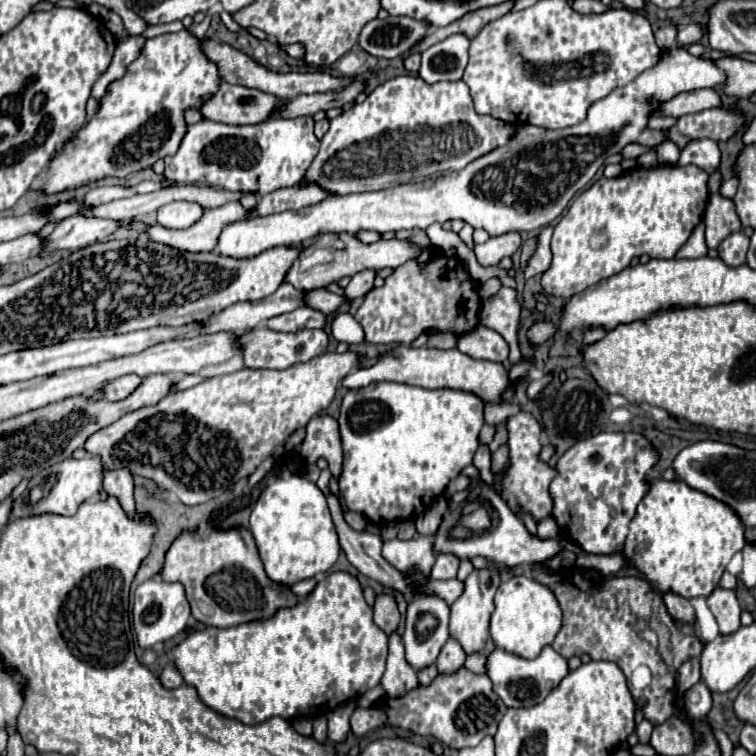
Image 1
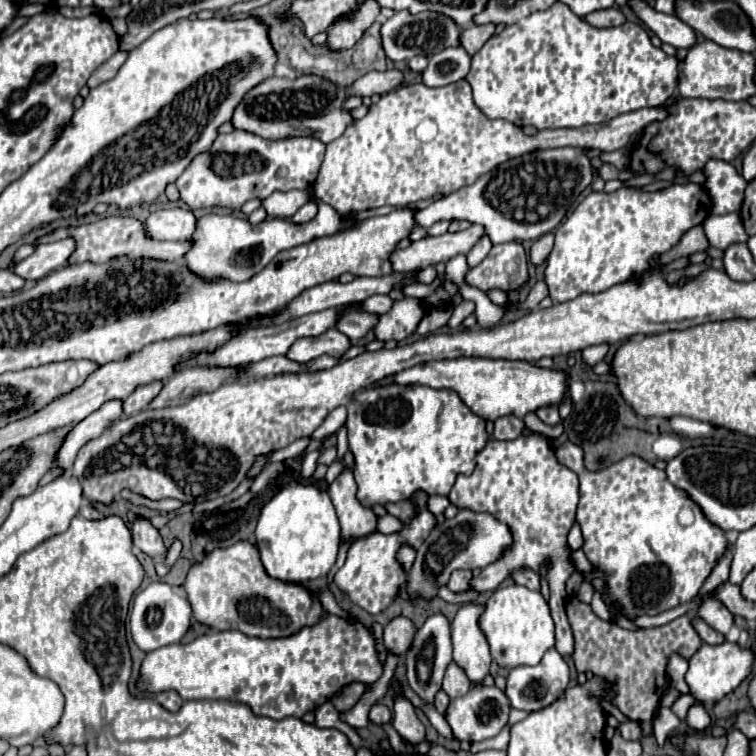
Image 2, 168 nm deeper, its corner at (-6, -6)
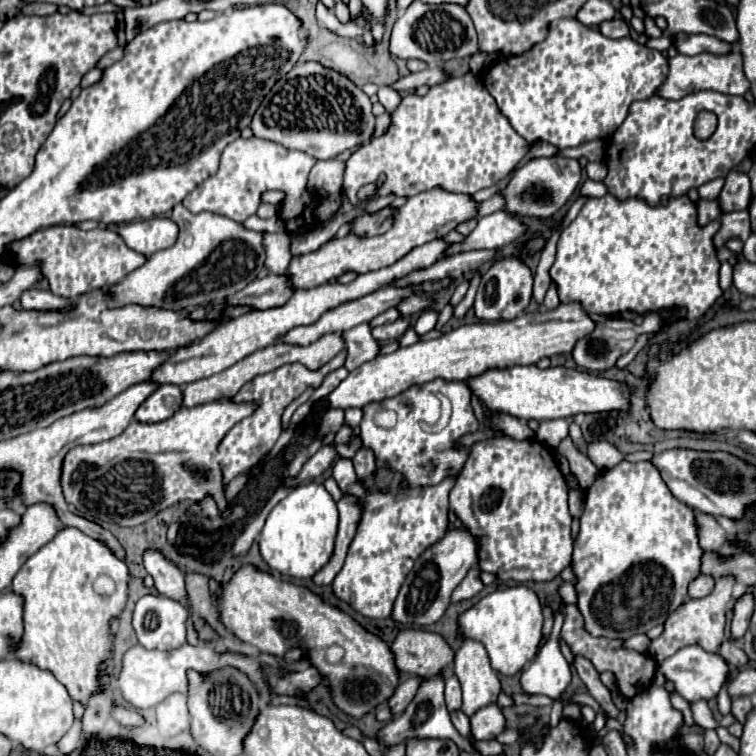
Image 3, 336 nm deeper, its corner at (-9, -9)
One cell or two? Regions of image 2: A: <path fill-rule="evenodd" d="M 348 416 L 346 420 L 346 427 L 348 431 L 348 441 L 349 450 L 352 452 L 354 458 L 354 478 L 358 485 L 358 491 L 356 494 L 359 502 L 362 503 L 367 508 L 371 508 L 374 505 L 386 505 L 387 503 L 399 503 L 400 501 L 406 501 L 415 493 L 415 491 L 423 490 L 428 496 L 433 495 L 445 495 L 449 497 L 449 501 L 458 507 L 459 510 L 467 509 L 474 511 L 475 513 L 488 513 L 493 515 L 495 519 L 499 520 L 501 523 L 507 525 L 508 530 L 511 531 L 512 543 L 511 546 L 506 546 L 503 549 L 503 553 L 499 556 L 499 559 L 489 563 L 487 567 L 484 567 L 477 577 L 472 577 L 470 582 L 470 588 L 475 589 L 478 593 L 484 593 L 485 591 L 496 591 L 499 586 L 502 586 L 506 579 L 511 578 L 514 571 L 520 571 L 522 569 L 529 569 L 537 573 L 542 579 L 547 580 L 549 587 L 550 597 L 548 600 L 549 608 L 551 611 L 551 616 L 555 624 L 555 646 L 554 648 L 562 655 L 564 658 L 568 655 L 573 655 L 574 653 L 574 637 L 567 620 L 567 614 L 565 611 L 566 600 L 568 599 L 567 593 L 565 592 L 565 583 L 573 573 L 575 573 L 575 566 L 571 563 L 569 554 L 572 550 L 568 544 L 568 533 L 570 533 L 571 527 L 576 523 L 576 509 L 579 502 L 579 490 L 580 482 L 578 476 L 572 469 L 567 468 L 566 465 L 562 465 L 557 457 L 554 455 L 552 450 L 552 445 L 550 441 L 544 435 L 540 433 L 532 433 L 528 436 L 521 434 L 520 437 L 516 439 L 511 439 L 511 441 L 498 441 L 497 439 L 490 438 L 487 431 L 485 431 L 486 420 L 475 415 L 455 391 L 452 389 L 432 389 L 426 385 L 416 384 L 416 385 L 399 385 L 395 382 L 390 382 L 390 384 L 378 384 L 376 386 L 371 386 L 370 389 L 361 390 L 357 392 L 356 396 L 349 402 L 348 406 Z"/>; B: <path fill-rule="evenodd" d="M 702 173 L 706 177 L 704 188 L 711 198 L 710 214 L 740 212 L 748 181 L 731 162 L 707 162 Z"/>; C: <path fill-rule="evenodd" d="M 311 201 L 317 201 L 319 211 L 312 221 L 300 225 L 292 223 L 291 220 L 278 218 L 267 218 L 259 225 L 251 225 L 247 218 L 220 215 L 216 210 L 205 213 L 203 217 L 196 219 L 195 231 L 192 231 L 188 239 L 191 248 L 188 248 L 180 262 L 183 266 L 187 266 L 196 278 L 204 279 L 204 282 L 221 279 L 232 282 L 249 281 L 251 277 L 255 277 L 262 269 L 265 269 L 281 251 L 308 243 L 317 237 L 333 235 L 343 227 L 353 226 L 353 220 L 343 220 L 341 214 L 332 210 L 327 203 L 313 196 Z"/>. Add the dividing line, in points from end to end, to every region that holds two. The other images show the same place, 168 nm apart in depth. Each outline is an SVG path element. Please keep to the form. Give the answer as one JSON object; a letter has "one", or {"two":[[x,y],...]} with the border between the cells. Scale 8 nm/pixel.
{"A":{"two":[[490,438],[476,453],[471,471],[468,474],[460,474],[447,495]]},"B":"one","C":"one"}

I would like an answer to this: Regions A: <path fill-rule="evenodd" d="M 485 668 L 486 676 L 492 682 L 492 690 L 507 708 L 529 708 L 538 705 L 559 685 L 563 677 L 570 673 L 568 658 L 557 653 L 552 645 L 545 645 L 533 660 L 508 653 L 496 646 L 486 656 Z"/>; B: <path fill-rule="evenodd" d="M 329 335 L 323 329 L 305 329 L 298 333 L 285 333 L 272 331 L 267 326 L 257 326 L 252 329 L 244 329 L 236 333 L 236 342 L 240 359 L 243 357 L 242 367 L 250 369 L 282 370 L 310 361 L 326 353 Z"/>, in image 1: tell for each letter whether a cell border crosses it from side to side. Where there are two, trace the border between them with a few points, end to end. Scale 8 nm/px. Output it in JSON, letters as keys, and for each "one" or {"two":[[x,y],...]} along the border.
{"A":"one","B":"one"}

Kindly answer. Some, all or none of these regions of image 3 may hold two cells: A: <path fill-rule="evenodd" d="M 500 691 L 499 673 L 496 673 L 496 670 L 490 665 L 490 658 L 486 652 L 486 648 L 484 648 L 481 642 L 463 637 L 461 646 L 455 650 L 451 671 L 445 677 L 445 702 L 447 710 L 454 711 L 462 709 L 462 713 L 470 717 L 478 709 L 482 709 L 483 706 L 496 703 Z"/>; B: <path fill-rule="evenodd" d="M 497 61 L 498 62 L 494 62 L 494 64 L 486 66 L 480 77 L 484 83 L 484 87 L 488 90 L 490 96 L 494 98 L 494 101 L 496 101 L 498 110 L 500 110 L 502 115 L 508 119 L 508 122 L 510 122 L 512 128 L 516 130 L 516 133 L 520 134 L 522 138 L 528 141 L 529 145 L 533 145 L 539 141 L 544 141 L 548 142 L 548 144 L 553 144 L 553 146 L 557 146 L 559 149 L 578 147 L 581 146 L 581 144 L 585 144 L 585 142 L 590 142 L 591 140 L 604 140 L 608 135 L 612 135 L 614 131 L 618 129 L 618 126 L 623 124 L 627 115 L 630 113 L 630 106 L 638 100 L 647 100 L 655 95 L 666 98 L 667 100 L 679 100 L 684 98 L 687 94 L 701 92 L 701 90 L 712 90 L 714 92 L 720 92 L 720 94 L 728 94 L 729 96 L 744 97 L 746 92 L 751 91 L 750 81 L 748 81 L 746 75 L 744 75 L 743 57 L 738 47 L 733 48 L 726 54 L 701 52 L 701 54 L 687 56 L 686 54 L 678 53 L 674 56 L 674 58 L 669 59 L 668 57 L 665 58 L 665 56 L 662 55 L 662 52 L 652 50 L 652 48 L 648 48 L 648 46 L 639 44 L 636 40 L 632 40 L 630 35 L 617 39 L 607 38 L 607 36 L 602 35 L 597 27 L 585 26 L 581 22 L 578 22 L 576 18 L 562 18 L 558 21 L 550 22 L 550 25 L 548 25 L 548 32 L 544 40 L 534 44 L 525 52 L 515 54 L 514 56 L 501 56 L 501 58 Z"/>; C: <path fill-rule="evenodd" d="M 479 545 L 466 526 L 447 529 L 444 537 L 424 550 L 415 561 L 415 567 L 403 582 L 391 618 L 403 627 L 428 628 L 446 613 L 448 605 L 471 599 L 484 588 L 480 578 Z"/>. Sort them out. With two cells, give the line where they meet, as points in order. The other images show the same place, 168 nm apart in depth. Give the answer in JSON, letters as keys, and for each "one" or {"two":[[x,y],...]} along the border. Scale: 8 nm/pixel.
{"A":{"two":[[450,671],[457,677],[460,684],[462,695],[461,708]]},"B":{"two":[[669,59],[665,80],[658,87],[657,94]]},"C":{"two":[[478,565],[474,565],[452,590],[450,595],[451,602]]}}

